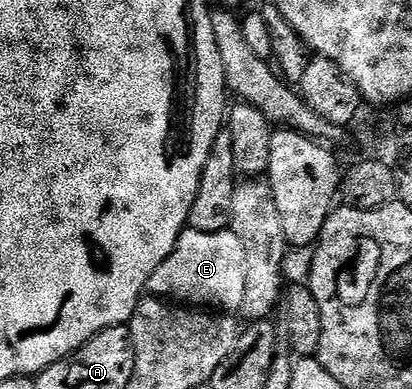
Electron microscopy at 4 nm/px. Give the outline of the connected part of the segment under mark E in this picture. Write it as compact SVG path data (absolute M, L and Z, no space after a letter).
M187 228L173 252L149 276L148 295L174 300L191 308L210 308L215 312L239 312L245 300L245 248L229 228L221 232L197 232Z

